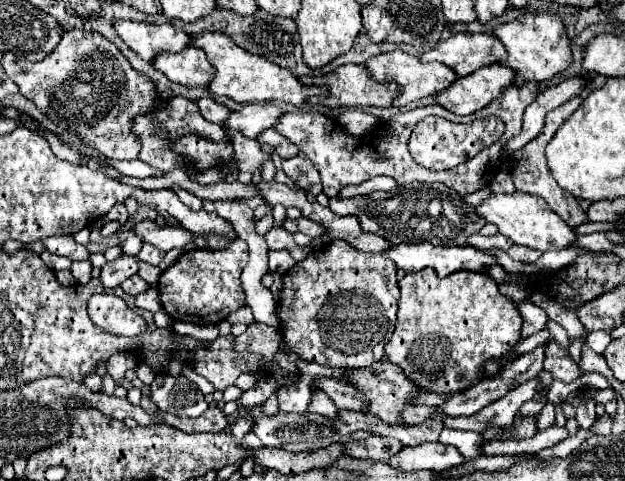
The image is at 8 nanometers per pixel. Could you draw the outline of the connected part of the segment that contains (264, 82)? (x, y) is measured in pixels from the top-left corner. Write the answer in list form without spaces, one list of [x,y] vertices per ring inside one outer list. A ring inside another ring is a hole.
[[[201,31],[191,37],[191,45],[203,49],[207,53],[209,63],[215,67],[215,77],[209,83],[209,91],[213,95],[225,95],[235,103],[265,103],[265,101],[283,101],[291,105],[303,105],[307,97],[325,95],[325,89],[315,85],[303,85],[295,75],[287,69],[267,61],[265,57],[253,55],[241,47],[237,47],[225,33],[221,31]]]

